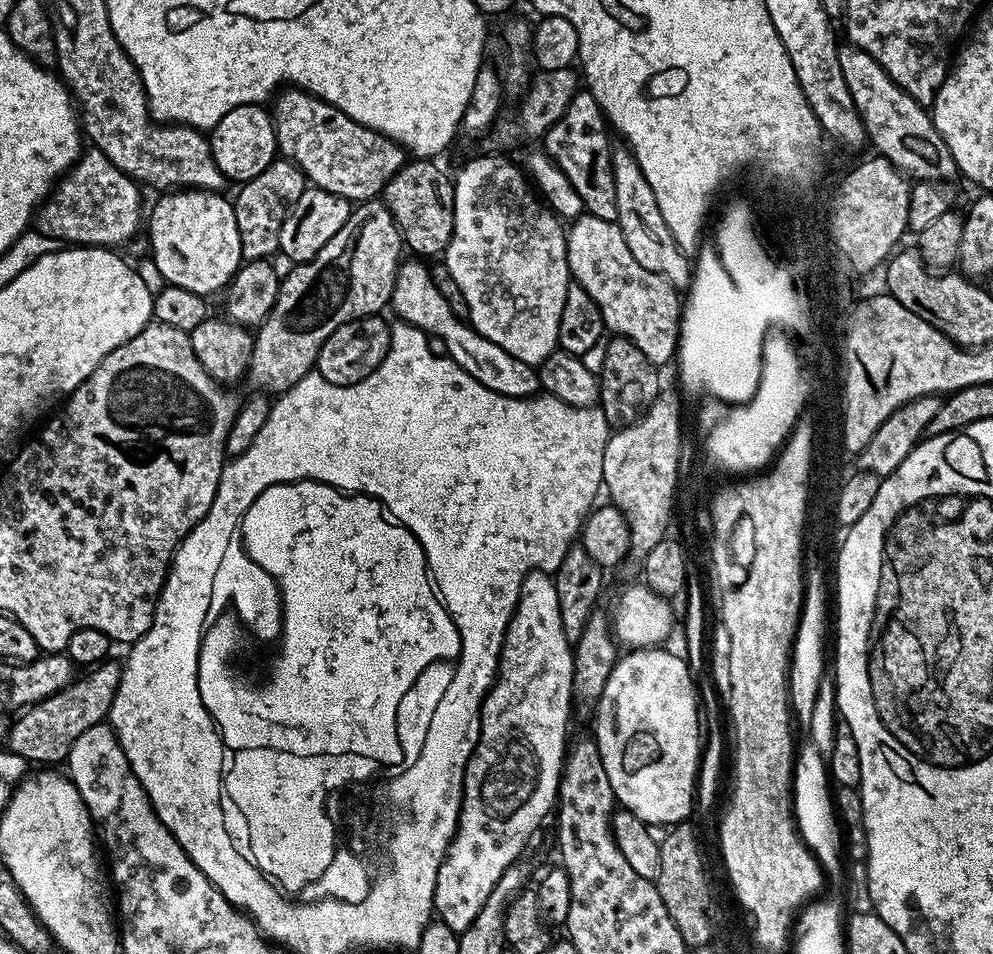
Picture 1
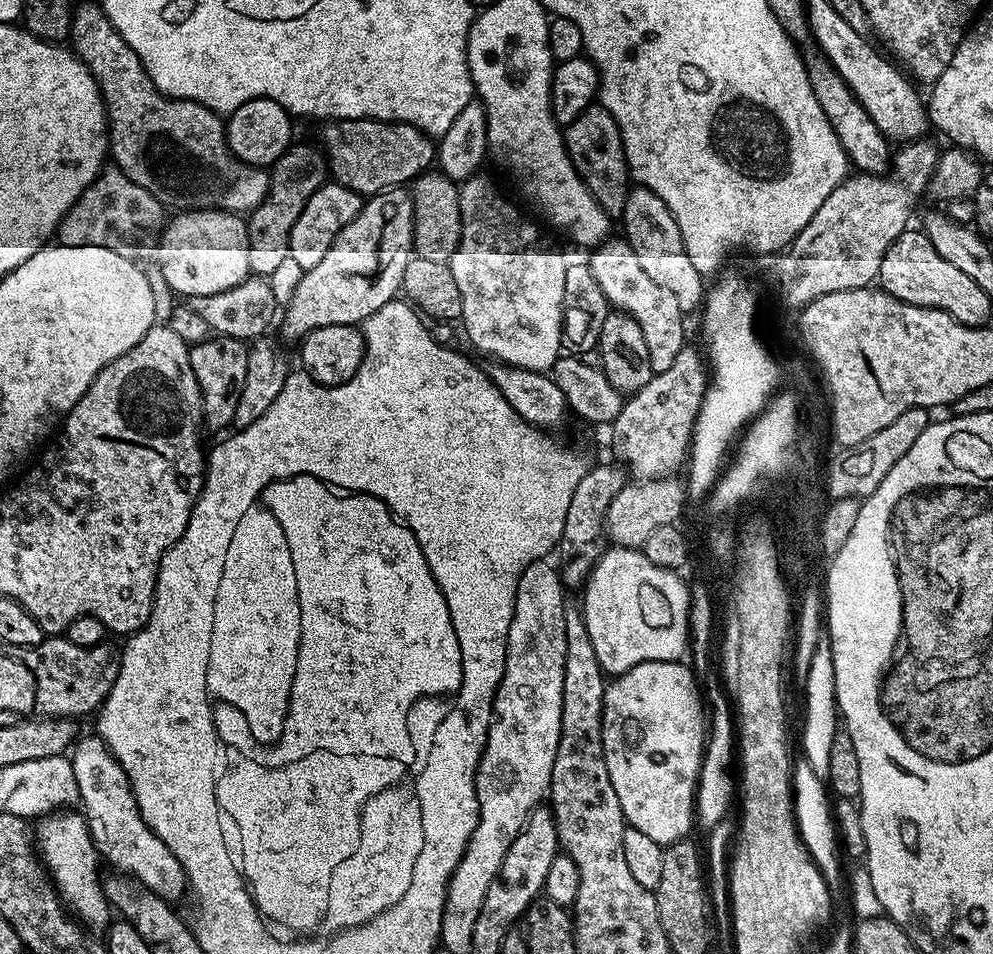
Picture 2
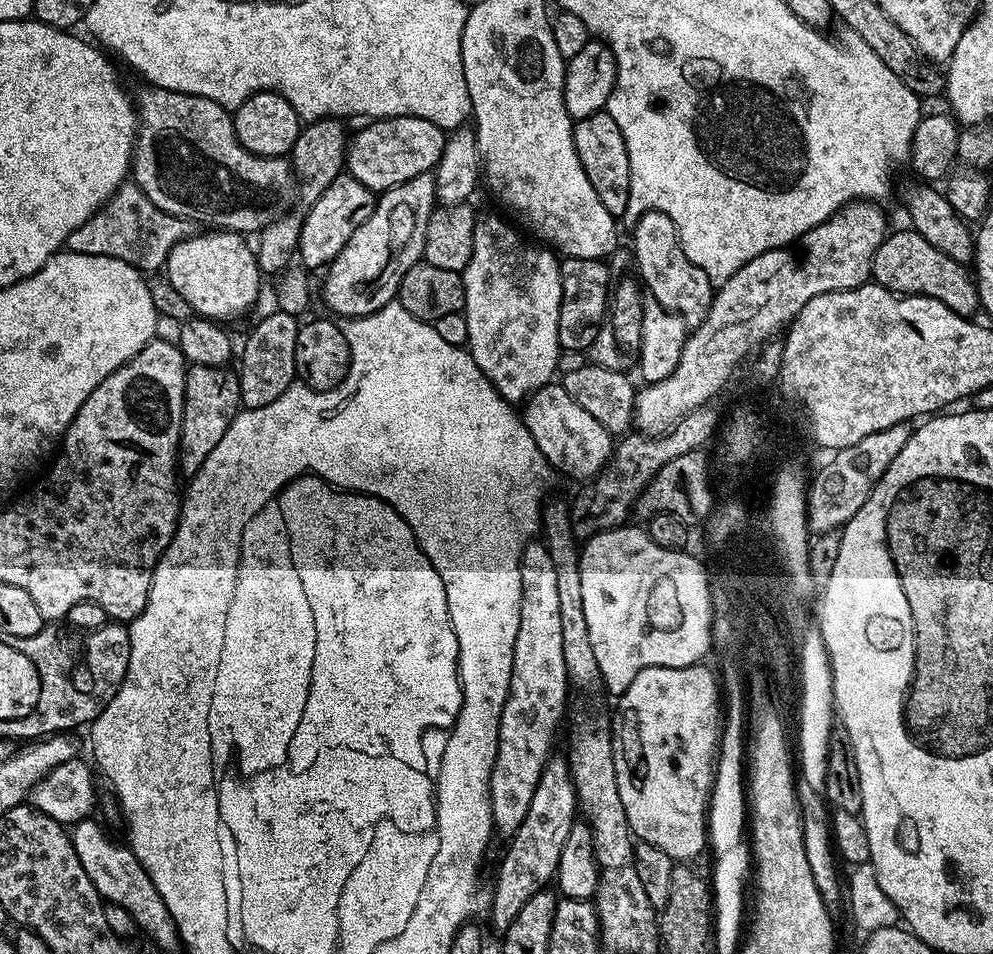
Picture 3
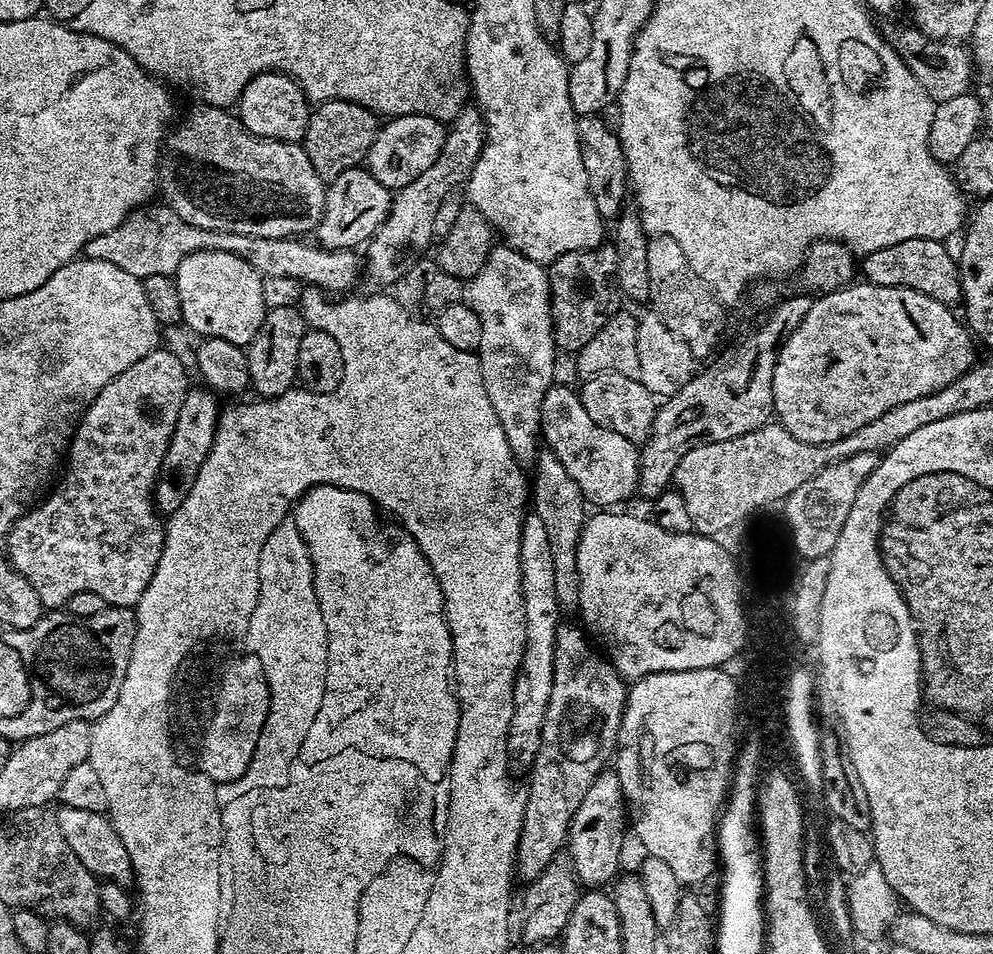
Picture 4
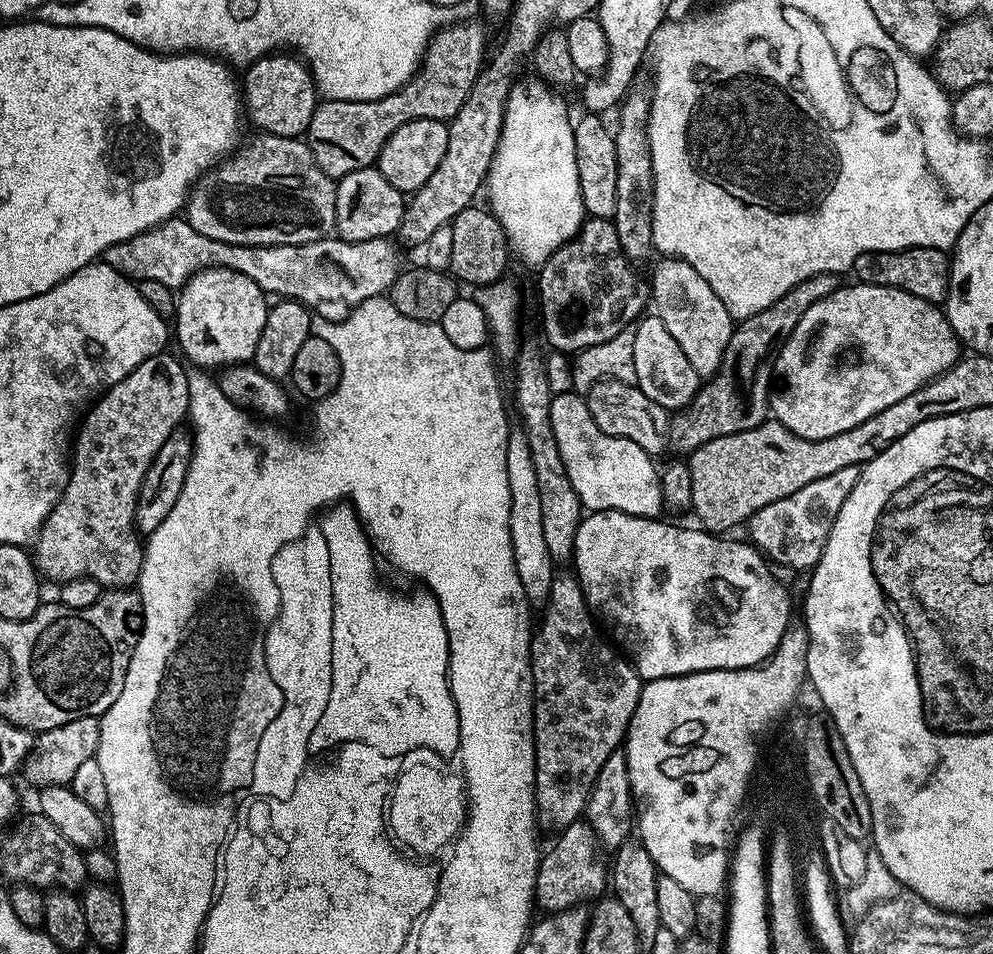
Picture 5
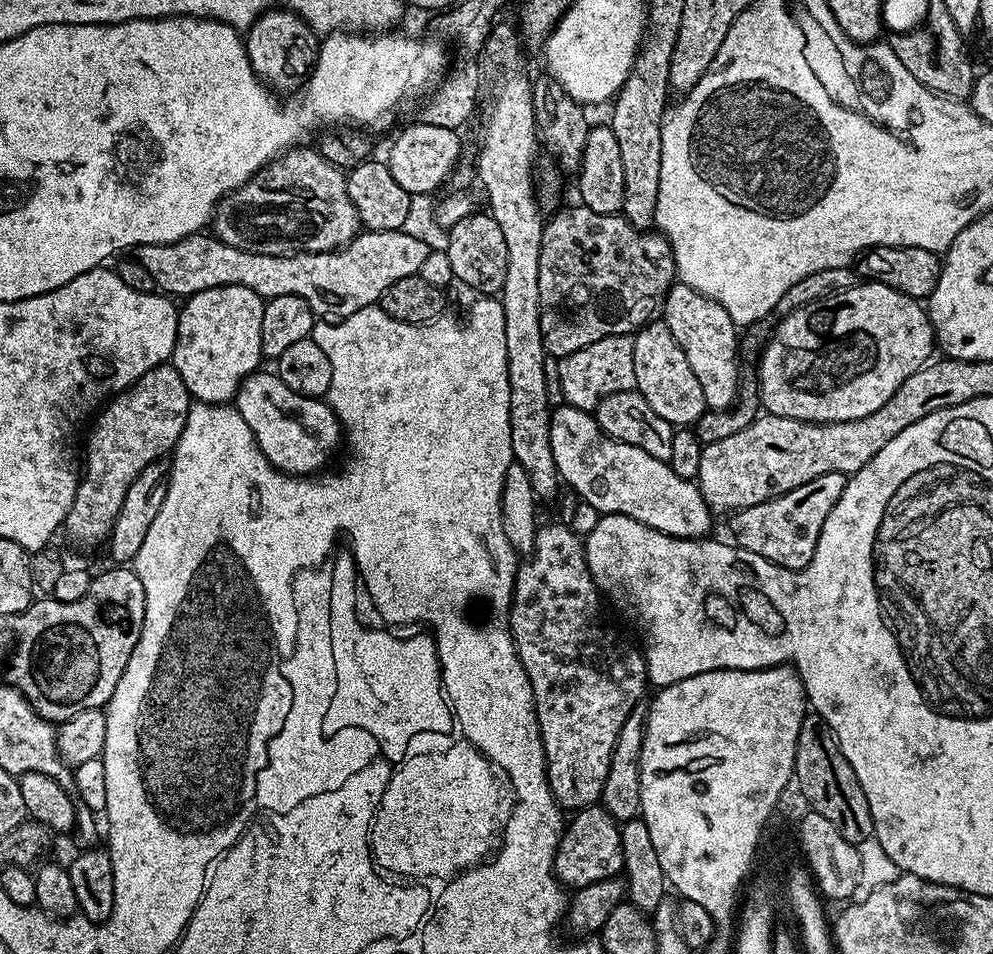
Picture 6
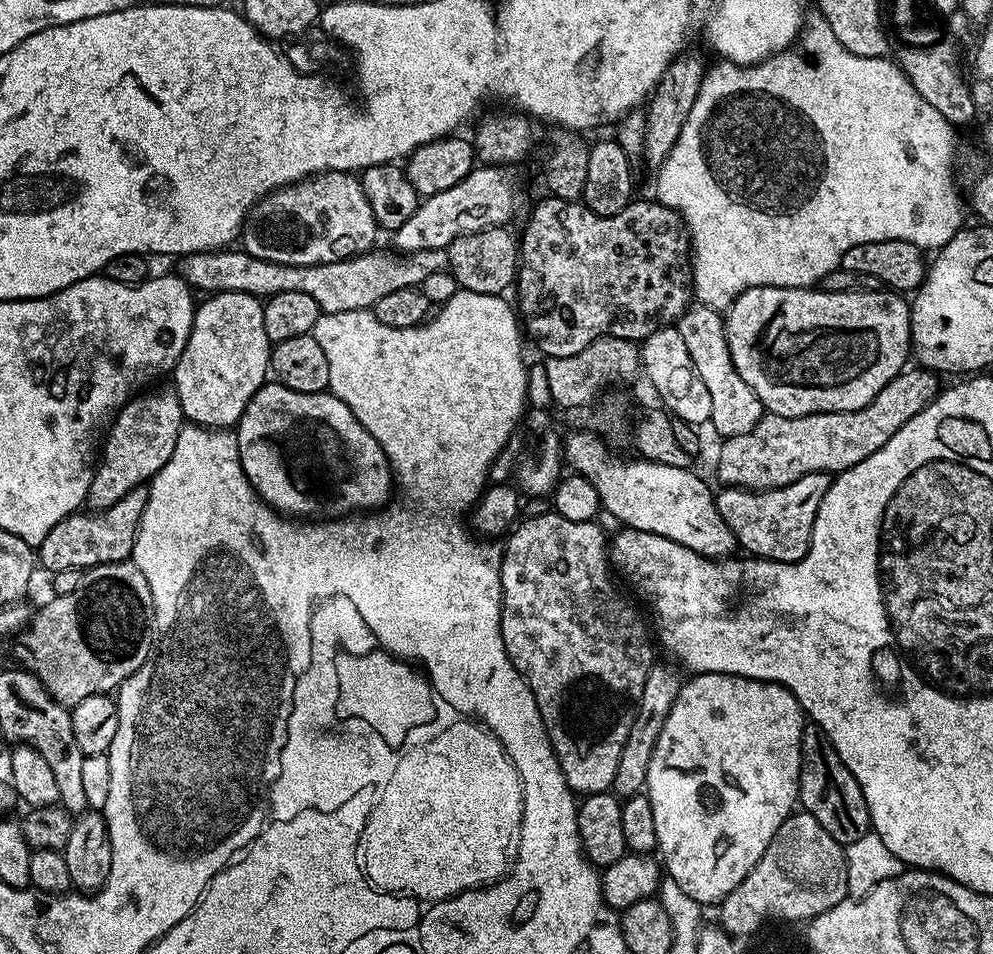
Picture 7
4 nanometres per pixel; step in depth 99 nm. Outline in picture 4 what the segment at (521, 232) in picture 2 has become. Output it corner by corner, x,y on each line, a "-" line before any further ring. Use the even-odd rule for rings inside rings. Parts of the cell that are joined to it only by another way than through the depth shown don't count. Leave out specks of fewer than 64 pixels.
493,247
482,270
478,270
476,277
467,285
466,300
471,304
474,314
478,314
478,322
482,326
478,359
486,394
490,394
490,406
494,406
494,414
498,414
498,422
502,422
502,434
506,434
506,442
514,458
521,468
531,469
542,447
540,407
554,384
554,360
558,351
552,333
552,303
545,265
526,258
513,248

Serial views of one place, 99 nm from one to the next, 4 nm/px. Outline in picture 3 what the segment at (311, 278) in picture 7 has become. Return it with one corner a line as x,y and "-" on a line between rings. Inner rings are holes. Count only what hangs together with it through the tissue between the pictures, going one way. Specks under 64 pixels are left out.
125,182
103,208
70,234
66,248
78,254
118,258
131,268
139,268
141,273
152,274
167,265
168,255
175,244
187,236
197,235
197,232
197,225
193,221
172,216
166,210
154,206
154,202
146,198
136,183

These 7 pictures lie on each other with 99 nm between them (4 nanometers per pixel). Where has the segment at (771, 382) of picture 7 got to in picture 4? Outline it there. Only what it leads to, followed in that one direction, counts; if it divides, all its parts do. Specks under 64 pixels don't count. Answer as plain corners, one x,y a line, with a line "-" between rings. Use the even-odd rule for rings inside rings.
867,282
856,283
849,283
836,292
817,295
810,306
810,314
806,314
806,318
802,318
798,330
790,332
784,345
780,347
780,357
774,366
774,416
787,432
794,434
794,438
798,438
802,442
829,444
838,438
846,438
850,434
854,434
858,430
858,426
866,426
866,422
874,422
874,418
886,414
886,410
894,410
894,406
902,406
904,402
914,402
914,398
922,398
950,386
950,382
954,382
956,378
962,378
962,374
966,374
966,370
970,370
972,365
977,363
977,345
974,343
974,337
962,323
961,317
957,313
957,317
952,313
955,311
949,305
934,302
934,298
930,298
926,294
918,294
918,290
878,286

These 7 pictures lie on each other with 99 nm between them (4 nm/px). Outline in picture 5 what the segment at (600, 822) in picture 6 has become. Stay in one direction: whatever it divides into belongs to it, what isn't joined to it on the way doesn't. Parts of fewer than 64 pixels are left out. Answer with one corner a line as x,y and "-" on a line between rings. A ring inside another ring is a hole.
581,818
570,826
559,829
556,841
552,849
545,851
540,858
540,869
536,879
536,899
534,901
537,909
545,913
561,912
575,904
592,902
601,895
600,892
609,887
610,872
606,867
606,860
600,857
601,845
598,843
592,825
587,819

